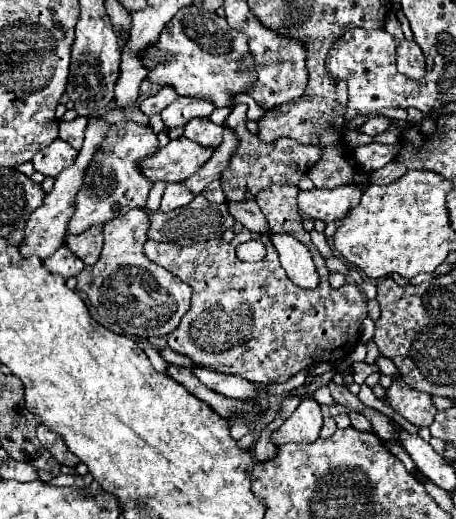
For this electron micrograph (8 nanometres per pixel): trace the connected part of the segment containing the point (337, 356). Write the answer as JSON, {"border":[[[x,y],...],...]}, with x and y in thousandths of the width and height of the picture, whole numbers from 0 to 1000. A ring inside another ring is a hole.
{"border":[[[594,356],[590,364],[572,368],[559,387],[572,399],[572,407],[586,418],[586,430],[599,449],[634,449],[651,457],[682,487],[695,526],[700,526],[700,549],[691,557],[660,557],[651,553],[625,526],[625,518],[612,507],[612,487],[594,461],[586,453],[564,453],[542,441],[515,453],[507,468],[493,468],[489,461],[471,464],[450,464],[414,476],[397,476],[384,468],[344,468],[344,464],[322,464],[318,468],[318,491],[344,507],[357,511],[366,522],[384,526],[393,538],[419,549],[423,572],[419,572],[419,595],[393,622],[393,630],[366,645],[366,661],[379,676],[401,680],[428,696],[436,707],[454,707],[463,715],[485,715],[485,719],[507,719],[524,723],[533,730],[559,734],[559,738],[625,738],[634,726],[656,719],[669,707],[695,703],[695,699],[743,699],[757,692],[774,669],[787,661],[787,638],[792,638],[792,618],[805,611],[805,576],[800,568],[783,557],[783,549],[757,545],[743,557],[730,557],[721,549],[721,518],[713,511],[713,499],[700,491],[695,476],[682,468],[678,449],[660,434],[660,414],[651,403],[651,368],[656,360],[643,356]],[[542,461],[568,461],[586,476],[586,491],[568,507],[533,507],[515,495],[515,476]]]}

